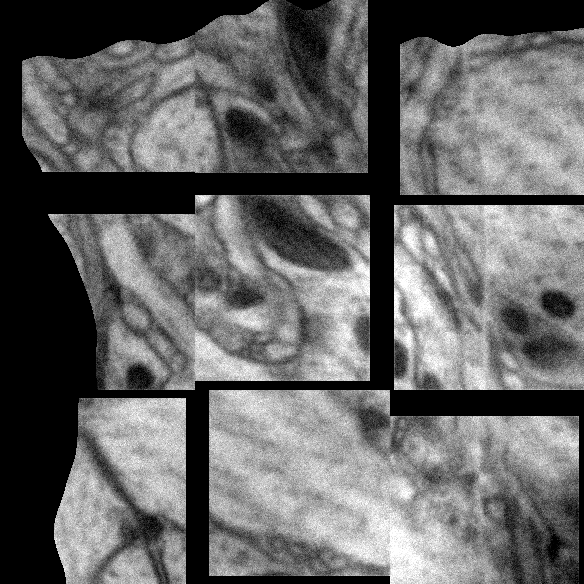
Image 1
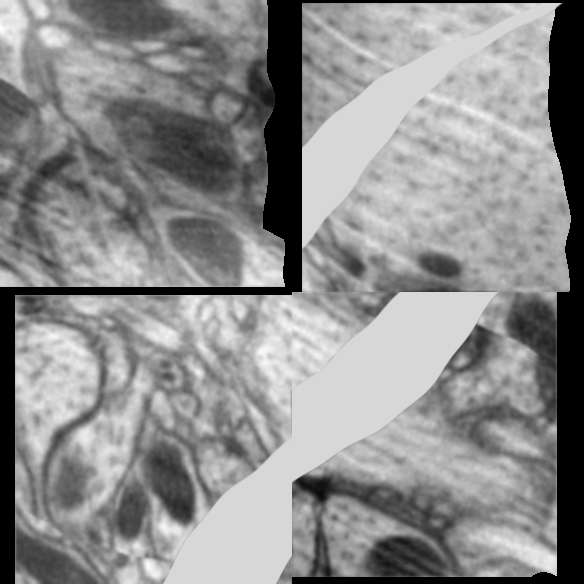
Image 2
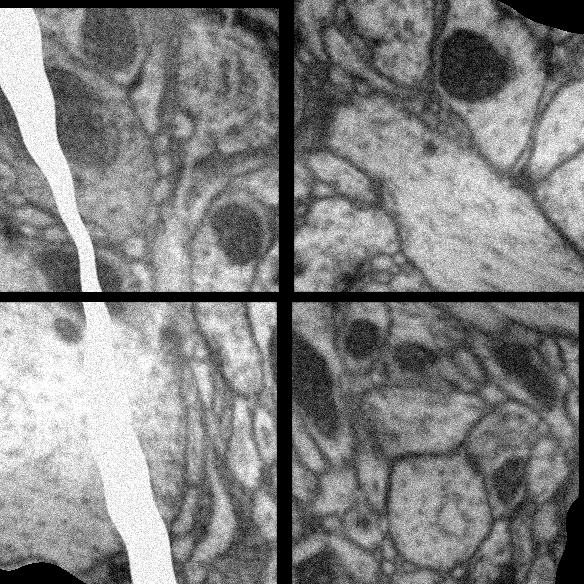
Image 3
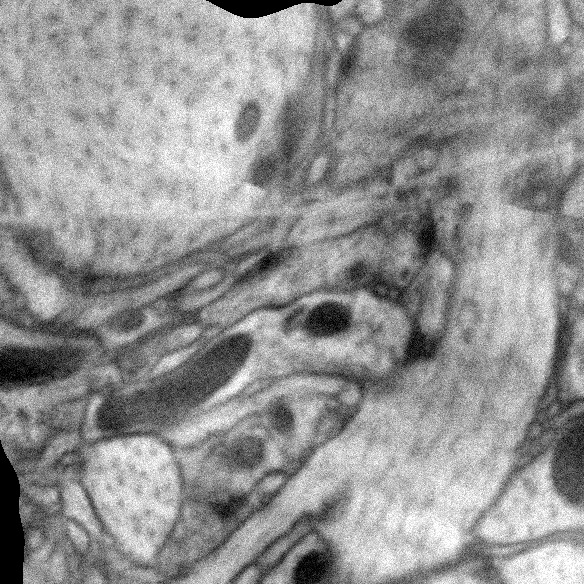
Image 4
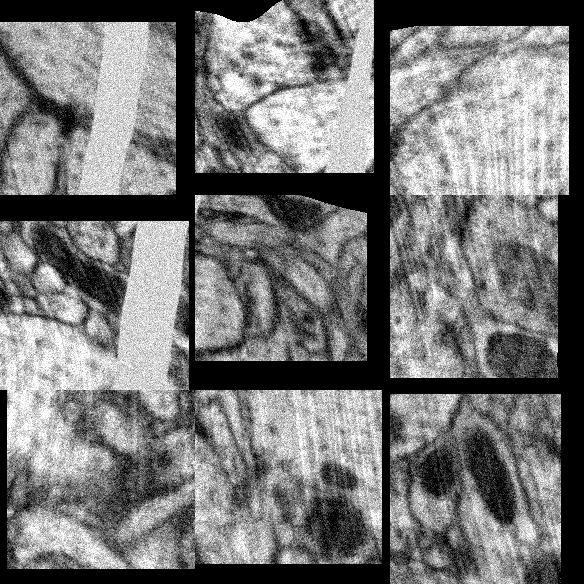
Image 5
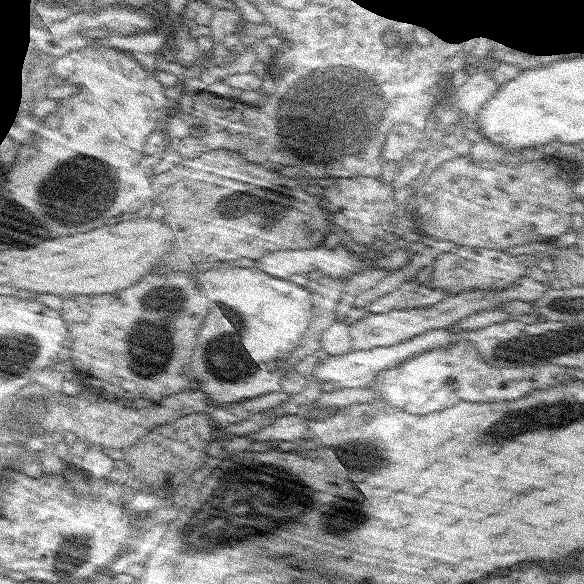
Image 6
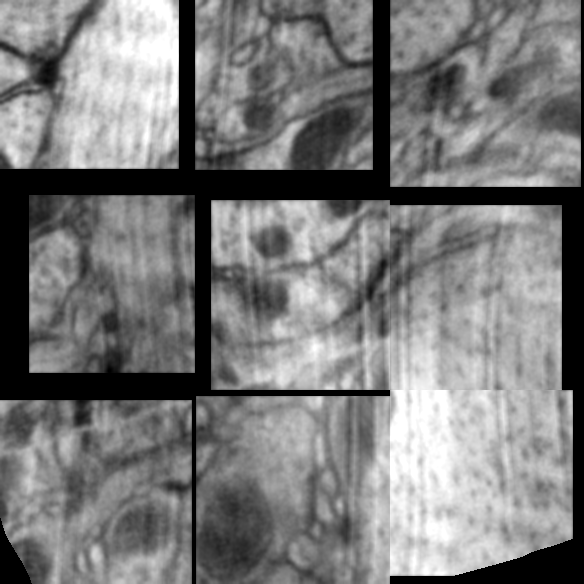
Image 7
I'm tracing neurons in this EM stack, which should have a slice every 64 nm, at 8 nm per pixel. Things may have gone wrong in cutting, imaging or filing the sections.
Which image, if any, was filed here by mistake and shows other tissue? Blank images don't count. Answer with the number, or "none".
6

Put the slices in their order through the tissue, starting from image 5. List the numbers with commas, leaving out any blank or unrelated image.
5, 2, 3, 7, 1, 4

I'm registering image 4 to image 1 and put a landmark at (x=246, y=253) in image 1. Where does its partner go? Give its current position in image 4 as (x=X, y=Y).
(x=221, y=411)

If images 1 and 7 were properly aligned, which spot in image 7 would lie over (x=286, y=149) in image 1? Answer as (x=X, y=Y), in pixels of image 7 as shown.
(x=433, y=130)

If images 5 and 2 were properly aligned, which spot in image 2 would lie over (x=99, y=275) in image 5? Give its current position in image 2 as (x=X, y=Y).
(x=47, y=555)

